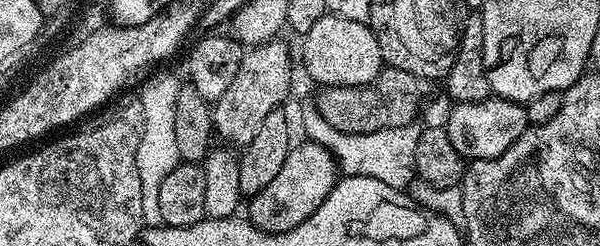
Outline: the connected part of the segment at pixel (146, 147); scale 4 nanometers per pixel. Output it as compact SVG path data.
M159 73L151 77L143 85L137 97L137 104L143 112L143 130L141 131L141 143L137 143L137 171L141 175L141 215L143 224L147 227L159 227L163 225L161 219L161 207L157 204L157 191L161 191L161 183L165 175L173 171L173 167L181 164L177 151L177 138L175 138L175 119L177 108L177 91L181 81L171 73Z

